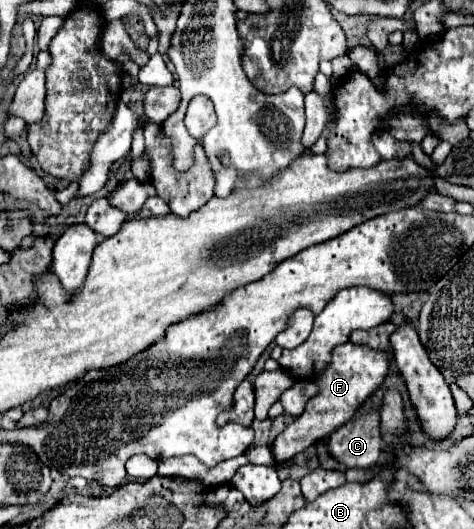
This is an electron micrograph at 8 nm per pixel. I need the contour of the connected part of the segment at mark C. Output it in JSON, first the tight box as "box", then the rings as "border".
{"box":[328,414,382,468],"border":[[[368,414],[346,422],[328,438],[328,452],[346,468],[368,468],[378,462],[382,450],[380,416]]]}

